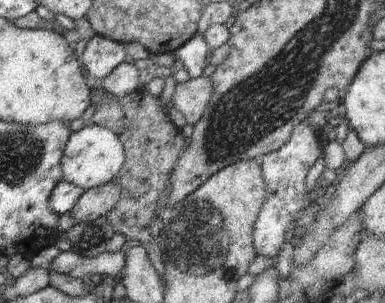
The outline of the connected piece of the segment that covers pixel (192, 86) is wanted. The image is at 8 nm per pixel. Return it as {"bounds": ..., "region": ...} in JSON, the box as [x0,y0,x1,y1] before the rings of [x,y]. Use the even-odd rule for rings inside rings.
{"bounds":[172,76,214,126],"region":[[[203,76],[196,79],[187,79],[184,83],[177,83],[174,89],[172,103],[183,114],[186,124],[195,126],[203,116],[209,104],[214,84],[210,78]]]}

